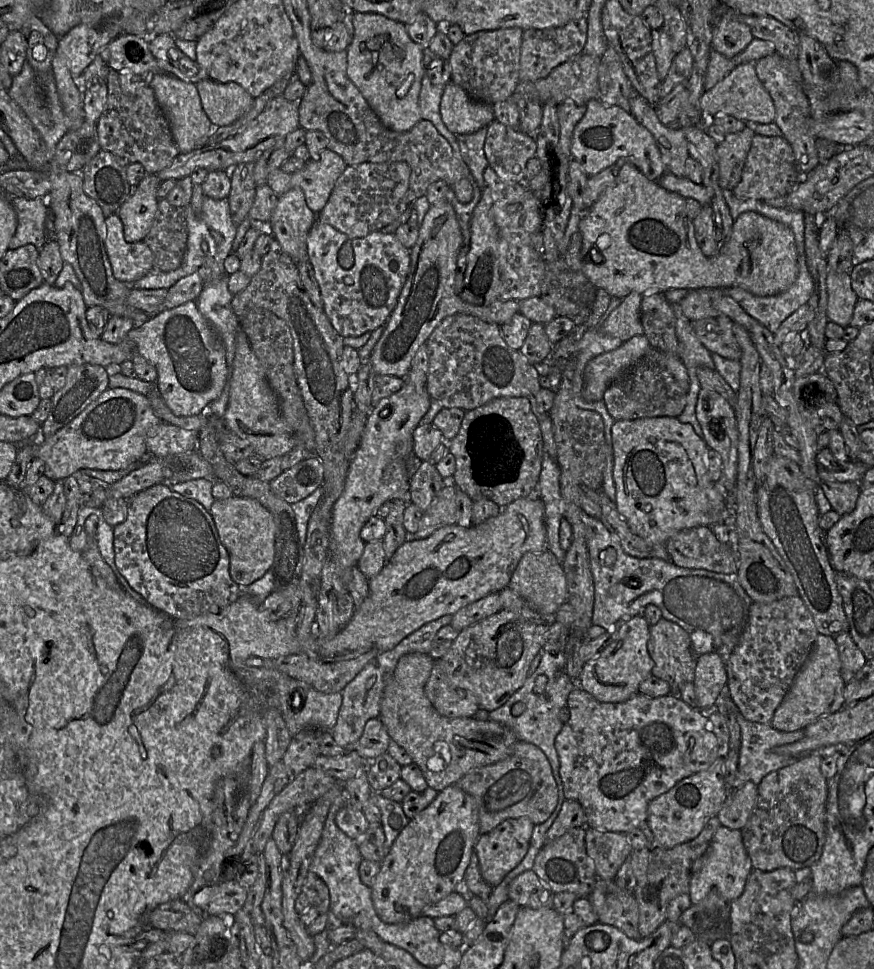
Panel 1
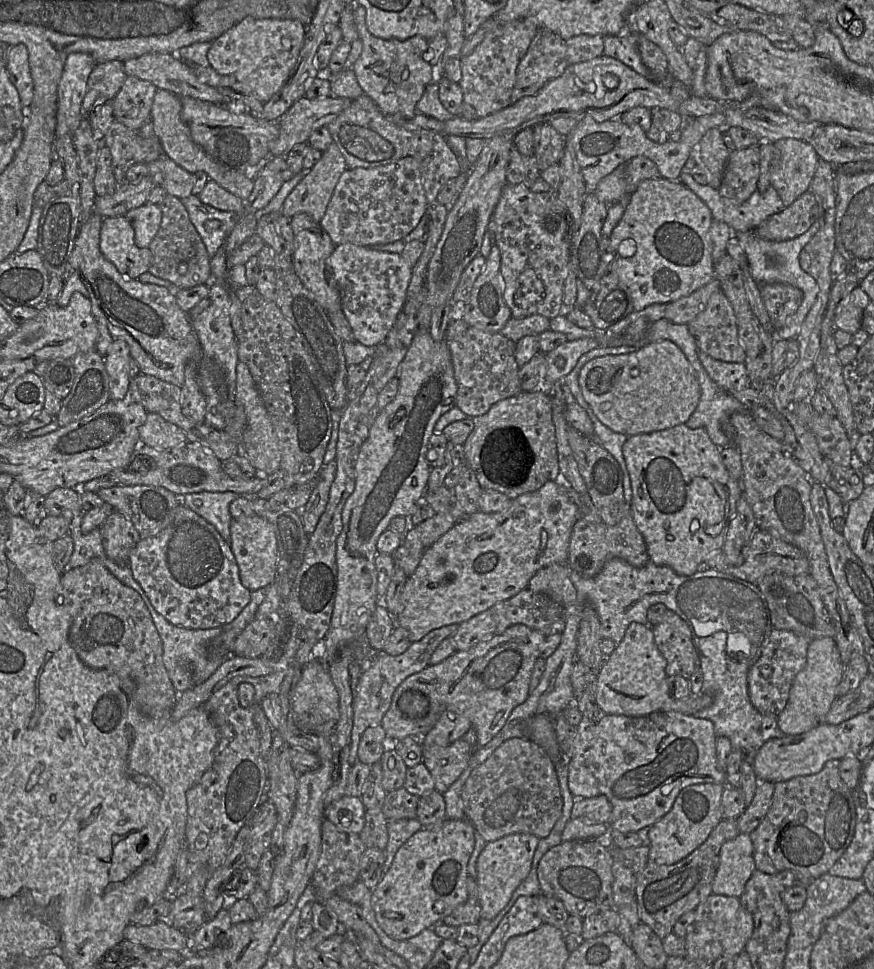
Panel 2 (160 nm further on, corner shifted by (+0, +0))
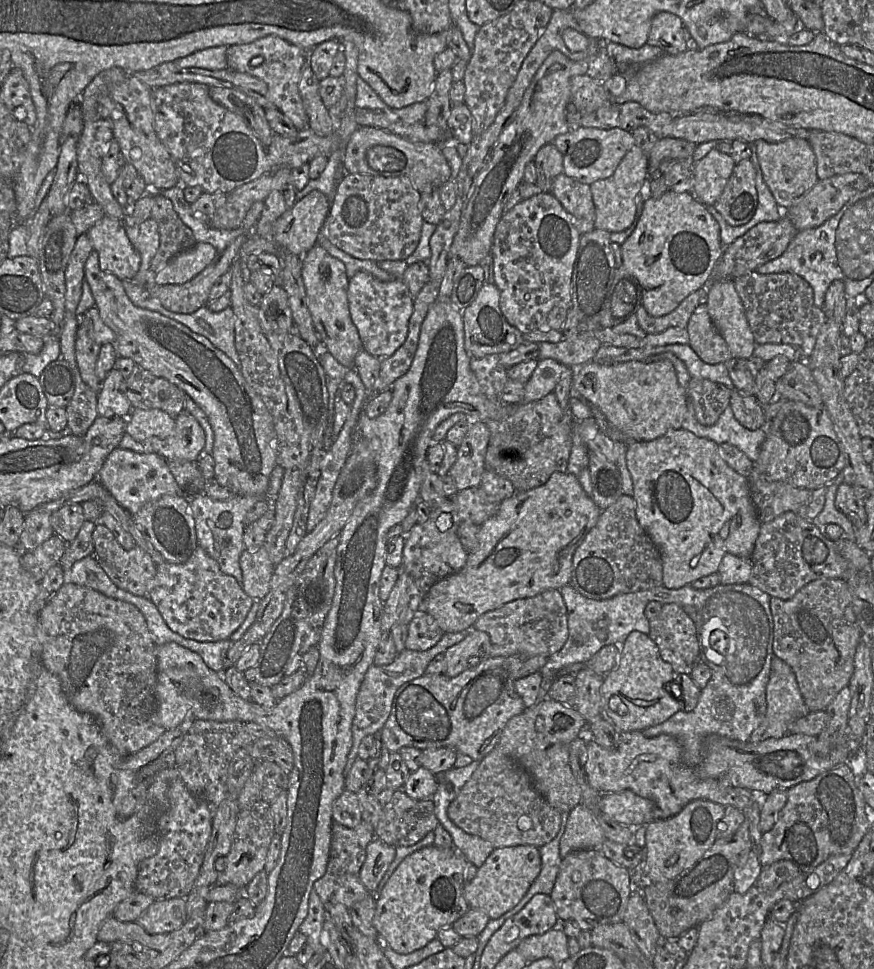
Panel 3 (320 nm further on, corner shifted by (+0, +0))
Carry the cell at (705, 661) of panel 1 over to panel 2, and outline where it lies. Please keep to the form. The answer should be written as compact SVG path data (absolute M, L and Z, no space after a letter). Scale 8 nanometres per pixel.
M637 622L631 623L622 641L605 659L596 675L594 693L597 705L607 715L630 717L646 716L658 711L694 715L711 706L713 697L708 693L701 692L679 700L671 698L665 667L666 660L655 643L652 627Z

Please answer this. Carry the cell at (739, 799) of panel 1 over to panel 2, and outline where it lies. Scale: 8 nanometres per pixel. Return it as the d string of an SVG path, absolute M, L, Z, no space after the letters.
M758 778L758 785L752 802L736 819L741 833L750 834L760 825L770 809L773 794L774 783Z

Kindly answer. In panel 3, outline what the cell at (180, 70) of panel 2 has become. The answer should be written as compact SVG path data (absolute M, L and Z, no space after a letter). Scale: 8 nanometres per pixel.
M209 86L209 95L215 102L241 117L263 146L271 144L274 132L266 119L264 108L253 98L236 88L223 86Z

